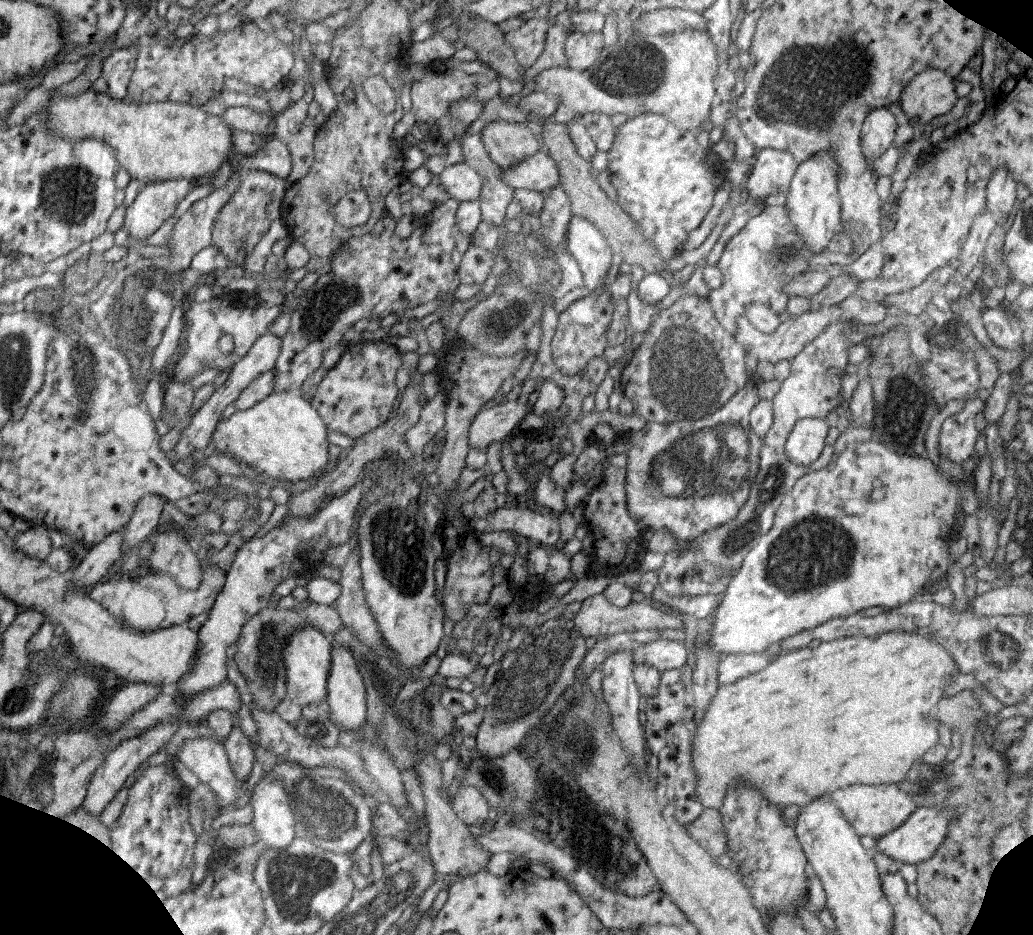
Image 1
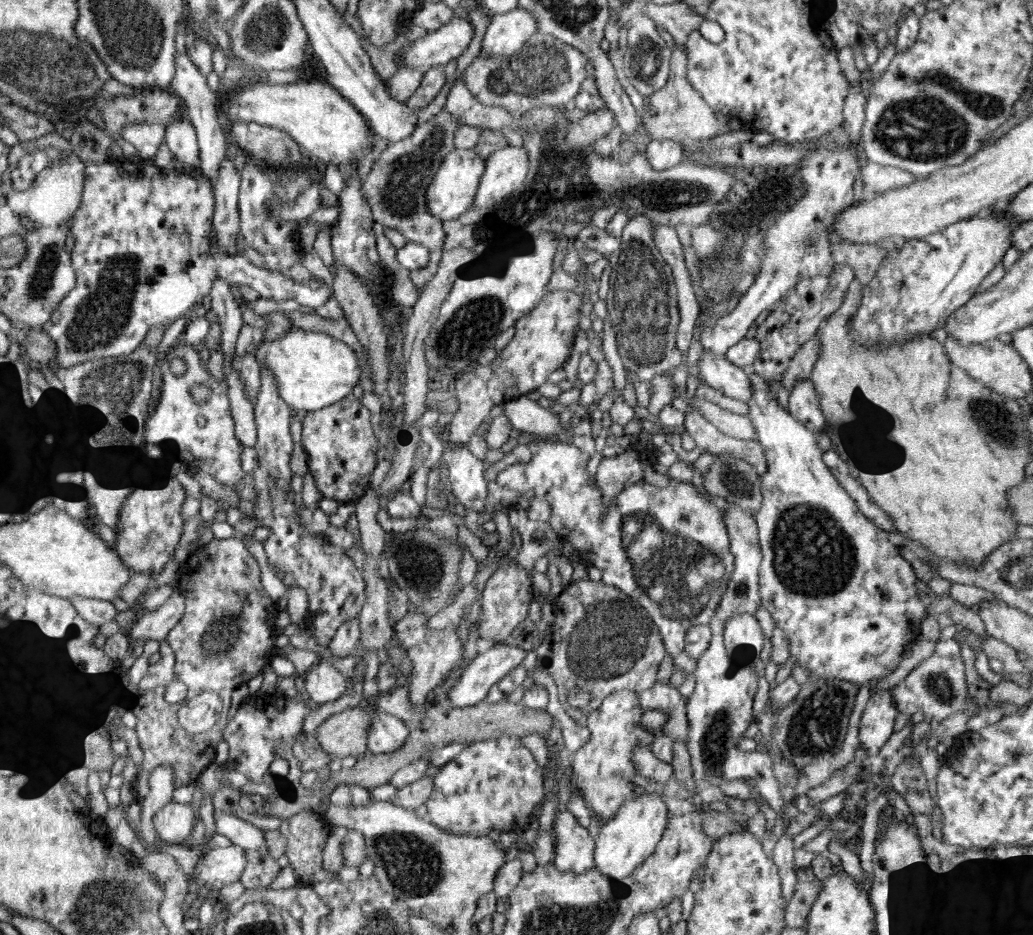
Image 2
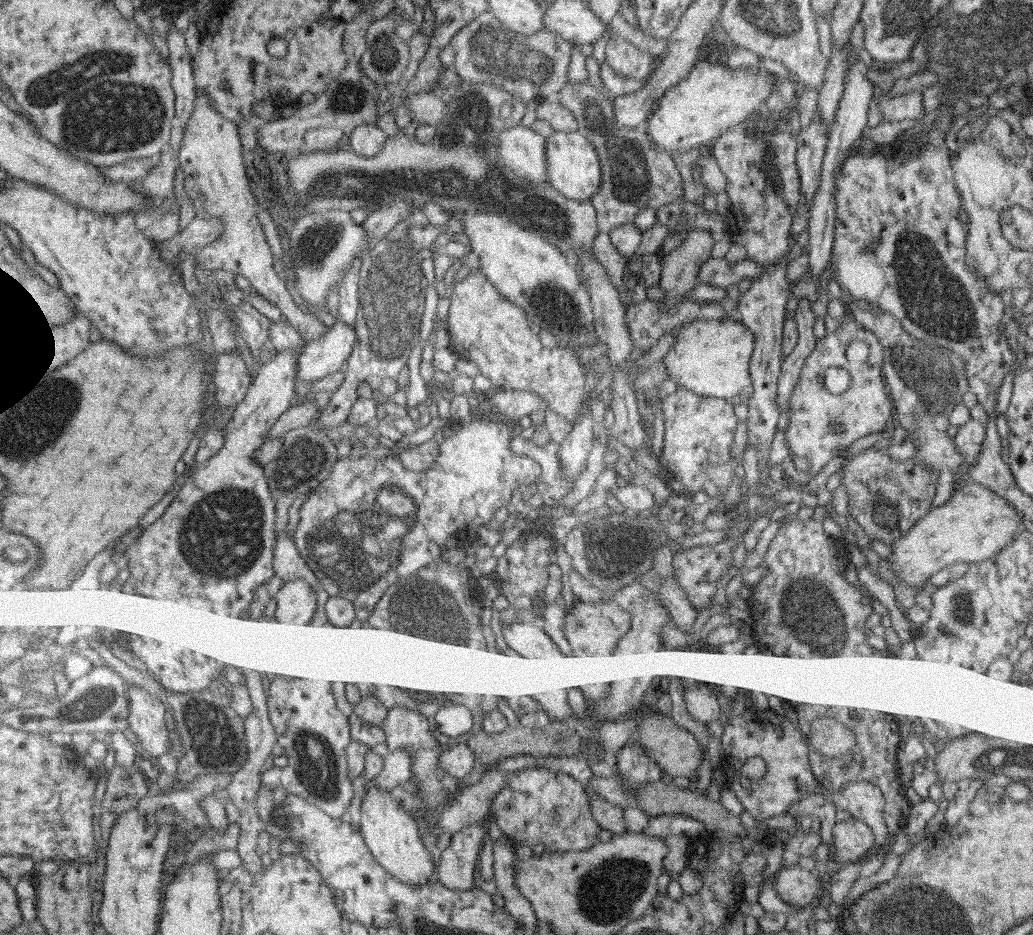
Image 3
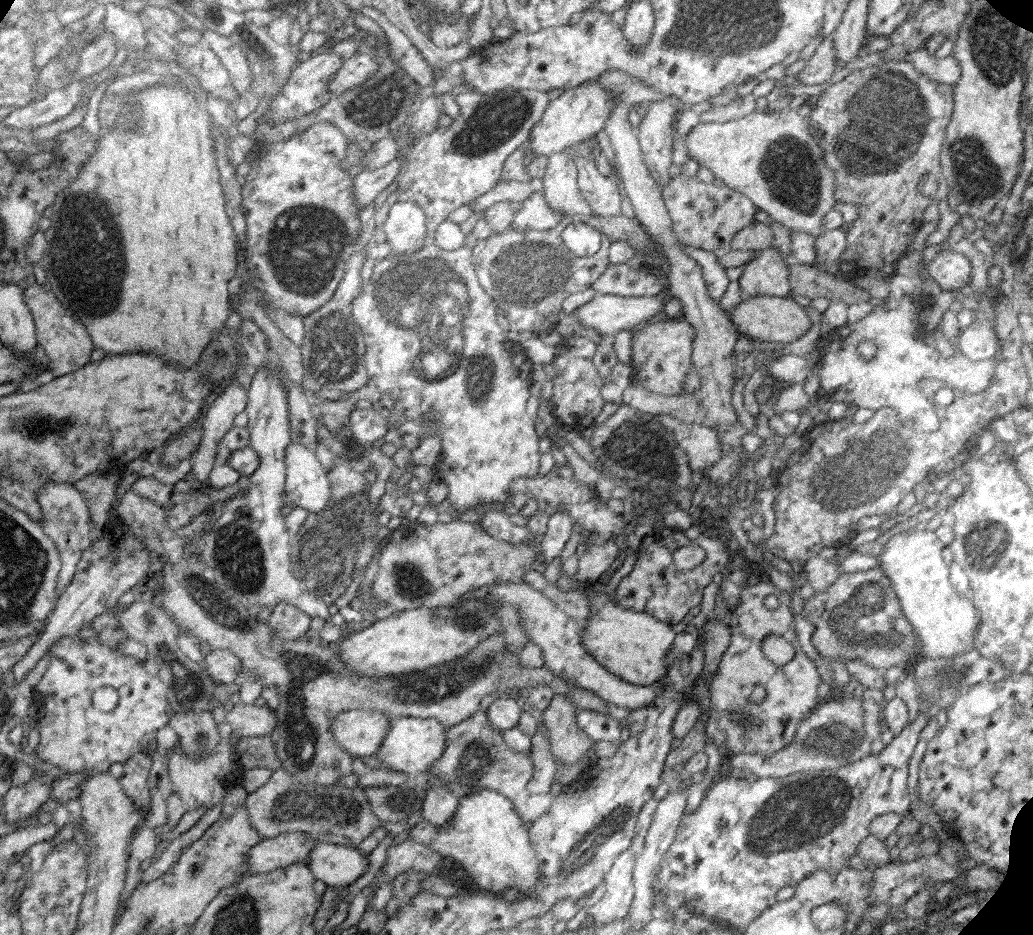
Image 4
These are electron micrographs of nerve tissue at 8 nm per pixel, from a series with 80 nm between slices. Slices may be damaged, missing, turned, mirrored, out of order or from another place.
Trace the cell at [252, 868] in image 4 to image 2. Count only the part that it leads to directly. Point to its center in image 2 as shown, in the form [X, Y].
[507, 34]

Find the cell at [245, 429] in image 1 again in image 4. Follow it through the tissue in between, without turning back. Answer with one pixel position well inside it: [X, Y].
[631, 646]

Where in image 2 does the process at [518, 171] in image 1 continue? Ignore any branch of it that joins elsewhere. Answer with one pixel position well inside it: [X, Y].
[388, 733]

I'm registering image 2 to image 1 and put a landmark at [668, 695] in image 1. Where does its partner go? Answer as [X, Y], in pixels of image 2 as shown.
[767, 357]

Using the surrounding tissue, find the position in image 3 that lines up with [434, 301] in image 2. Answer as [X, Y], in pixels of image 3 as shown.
[599, 288]

